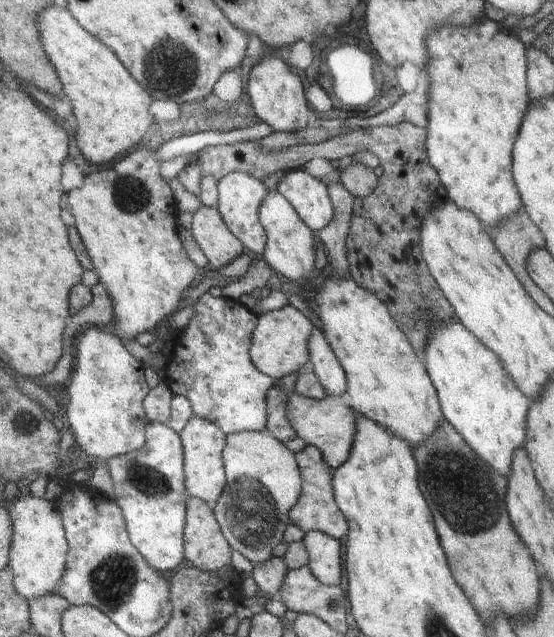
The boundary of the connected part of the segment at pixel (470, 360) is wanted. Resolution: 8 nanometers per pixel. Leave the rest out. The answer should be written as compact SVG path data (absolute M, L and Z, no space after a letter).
M450 320L448 324L438 324L438 328L432 330L428 340L430 342L426 343L421 356L436 386L444 418L463 436L474 452L482 457L482 461L486 461L497 473L508 478L508 473L512 470L514 451L522 447L525 442L525 420L532 406L530 400L503 367L499 356L480 342L470 330L466 330L458 320Z

